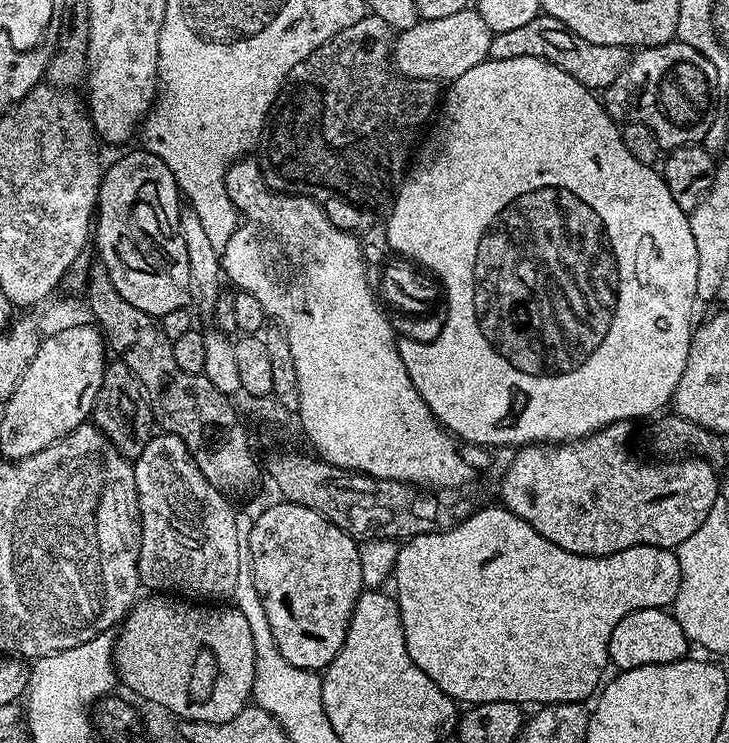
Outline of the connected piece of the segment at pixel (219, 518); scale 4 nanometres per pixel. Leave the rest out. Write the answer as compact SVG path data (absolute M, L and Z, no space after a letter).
M171 434L153 435L147 446L142 450L142 454L134 460L134 478L136 479L136 497L140 507L140 553L138 554L138 574L141 585L148 590L163 590L168 594L175 594L180 598L195 598L200 602L220 602L223 596L232 596L234 586L238 582L238 570L242 567L242 532L236 529L236 516L232 513L232 508L228 505L229 497L225 493L219 492L213 484L198 470L192 453L188 451L188 444L182 436Z

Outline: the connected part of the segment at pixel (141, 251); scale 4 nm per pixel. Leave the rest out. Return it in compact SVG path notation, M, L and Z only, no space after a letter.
M147 150L139 151L114 161L109 168L107 165L103 173L95 211L98 219L94 224L94 248L96 244L99 263L108 272L122 298L148 316L161 318L180 309L192 298L189 294L189 258L177 220L182 211L182 193L176 187L176 179L166 162Z

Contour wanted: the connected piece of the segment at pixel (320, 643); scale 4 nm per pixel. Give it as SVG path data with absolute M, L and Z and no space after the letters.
M289 502L282 504L272 504L256 521L252 524L252 529L246 532L246 556L252 559L250 571L254 590L258 590L262 606L266 610L266 622L270 622L270 634L274 634L274 642L277 643L278 650L281 651L282 658L286 658L288 664L293 664L299 668L309 670L323 670L327 668L329 662L340 652L340 647L344 644L344 639L348 633L348 623L354 619L356 611L356 600L360 593L365 591L362 582L362 562L360 561L360 544L352 536L323 517L321 513L315 512L314 509L308 509L304 505L298 505Z

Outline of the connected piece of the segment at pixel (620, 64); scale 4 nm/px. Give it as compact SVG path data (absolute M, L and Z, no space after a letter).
M547 14L535 16L526 26L517 26L515 30L506 30L493 35L490 42L489 57L494 60L505 60L506 58L542 58L558 70L566 70L582 86L593 90L603 90L626 70L630 59L629 49L622 46L598 46L594 42L586 42L586 38L578 38L558 18Z

